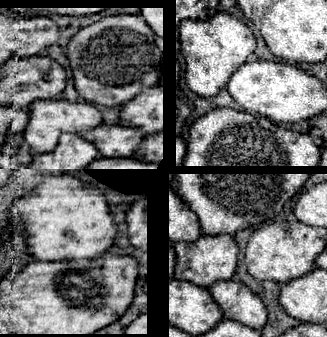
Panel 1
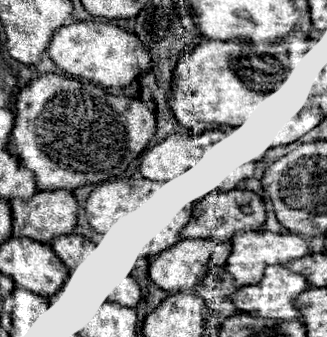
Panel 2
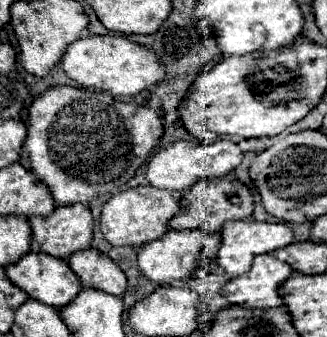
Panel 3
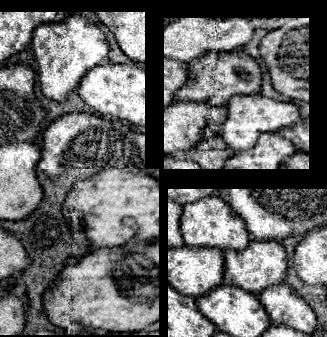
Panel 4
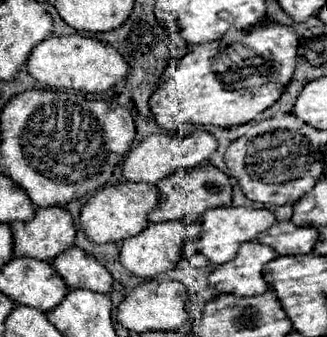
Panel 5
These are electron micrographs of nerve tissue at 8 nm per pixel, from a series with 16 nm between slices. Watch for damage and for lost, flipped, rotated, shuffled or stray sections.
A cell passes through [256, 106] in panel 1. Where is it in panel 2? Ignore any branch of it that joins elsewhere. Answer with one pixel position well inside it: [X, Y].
[97, 51]

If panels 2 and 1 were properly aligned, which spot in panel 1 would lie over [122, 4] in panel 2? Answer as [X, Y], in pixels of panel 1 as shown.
[307, 48]

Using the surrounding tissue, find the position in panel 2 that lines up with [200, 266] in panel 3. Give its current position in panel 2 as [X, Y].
[208, 273]

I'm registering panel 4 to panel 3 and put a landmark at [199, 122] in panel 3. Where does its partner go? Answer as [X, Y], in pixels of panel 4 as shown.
[63, 312]

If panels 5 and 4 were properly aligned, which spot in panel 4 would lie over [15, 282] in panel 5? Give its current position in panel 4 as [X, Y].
[219, 309]

